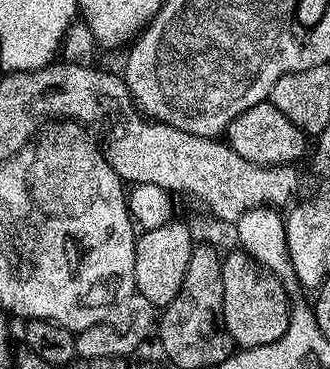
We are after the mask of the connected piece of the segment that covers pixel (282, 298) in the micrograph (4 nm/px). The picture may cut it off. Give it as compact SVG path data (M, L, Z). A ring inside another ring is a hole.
M244 251L236 252L229 254L226 252L221 263L223 303L219 316L234 346L254 349L267 343L275 343L275 339L289 331L290 294L285 292L279 278L271 271L267 271L267 267L260 265L253 256Z

